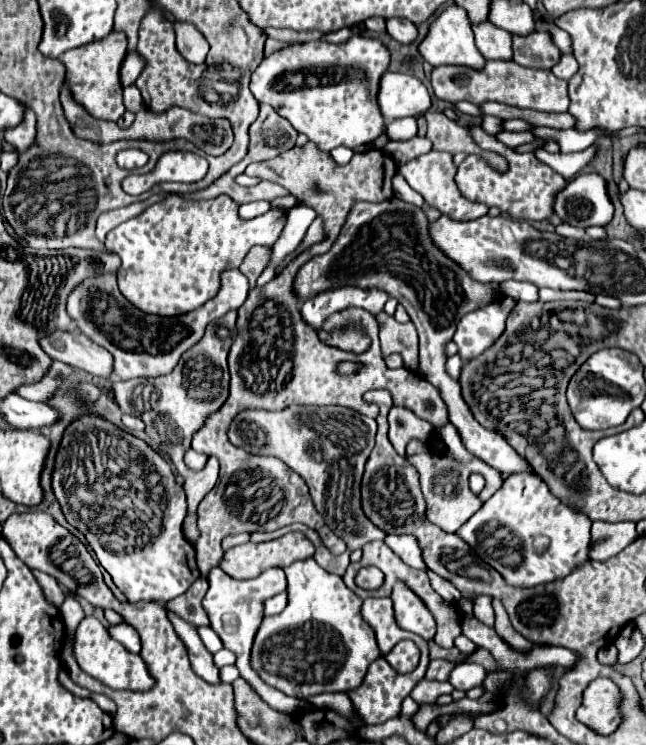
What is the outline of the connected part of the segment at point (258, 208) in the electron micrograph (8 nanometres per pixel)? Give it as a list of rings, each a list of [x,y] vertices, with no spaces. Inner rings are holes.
[[[252,201],[252,203],[246,203],[240,207],[240,217],[242,219],[252,219],[252,217],[258,217],[262,213],[266,213],[270,209],[270,203],[268,201]]]

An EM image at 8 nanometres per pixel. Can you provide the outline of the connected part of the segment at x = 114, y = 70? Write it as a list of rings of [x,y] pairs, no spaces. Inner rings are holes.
[[[112,31],[108,37],[88,43],[86,47],[70,49],[60,57],[60,61],[66,65],[66,81],[74,93],[74,99],[98,119],[116,121],[126,111],[122,105],[122,85],[120,85],[120,65],[126,55],[126,47],[128,47],[126,35]]]

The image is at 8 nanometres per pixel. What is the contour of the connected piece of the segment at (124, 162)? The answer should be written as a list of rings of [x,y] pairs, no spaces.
[[[130,148],[119,152],[116,161],[120,167],[133,170],[144,166],[148,162],[148,155],[138,149]]]

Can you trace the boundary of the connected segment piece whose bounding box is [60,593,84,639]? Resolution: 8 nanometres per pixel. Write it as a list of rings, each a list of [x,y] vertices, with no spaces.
[[[72,593],[64,595],[64,603],[60,605],[60,613],[62,613],[64,625],[66,625],[66,639],[70,639],[74,629],[78,627],[78,623],[84,619],[84,611]]]

